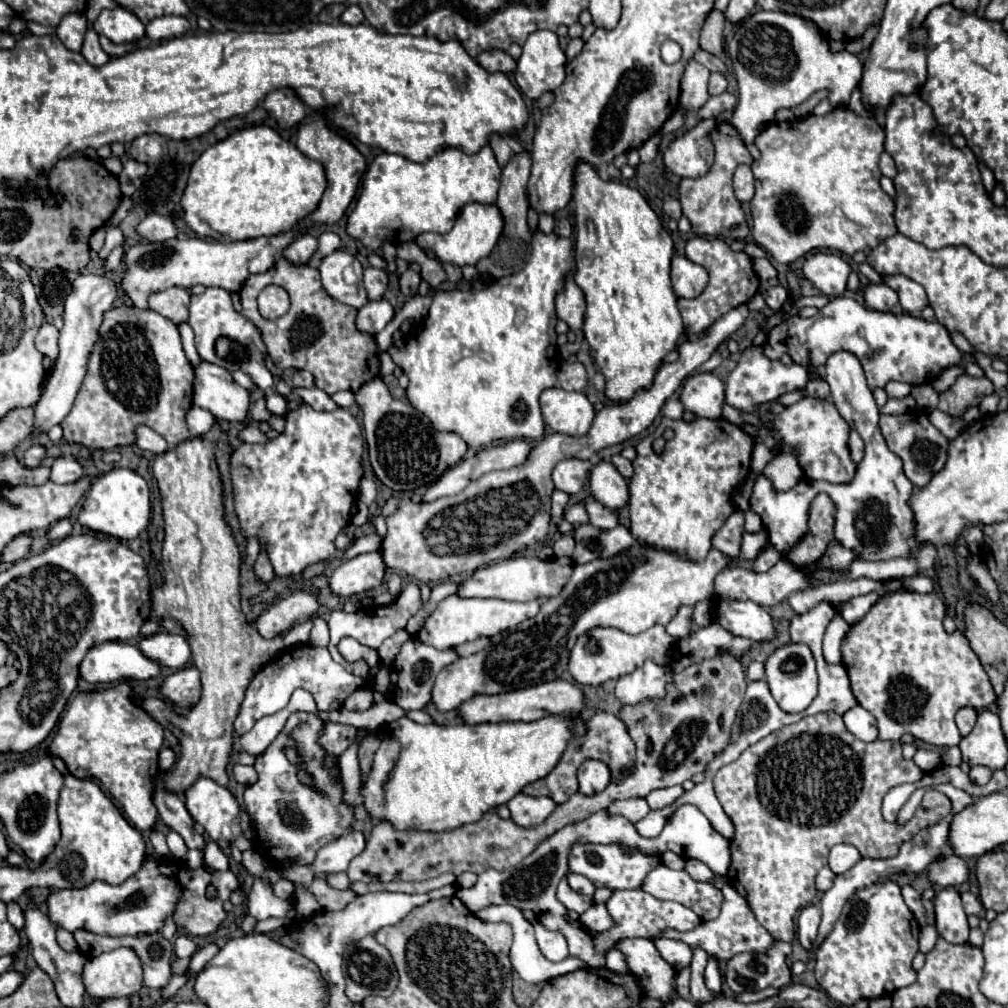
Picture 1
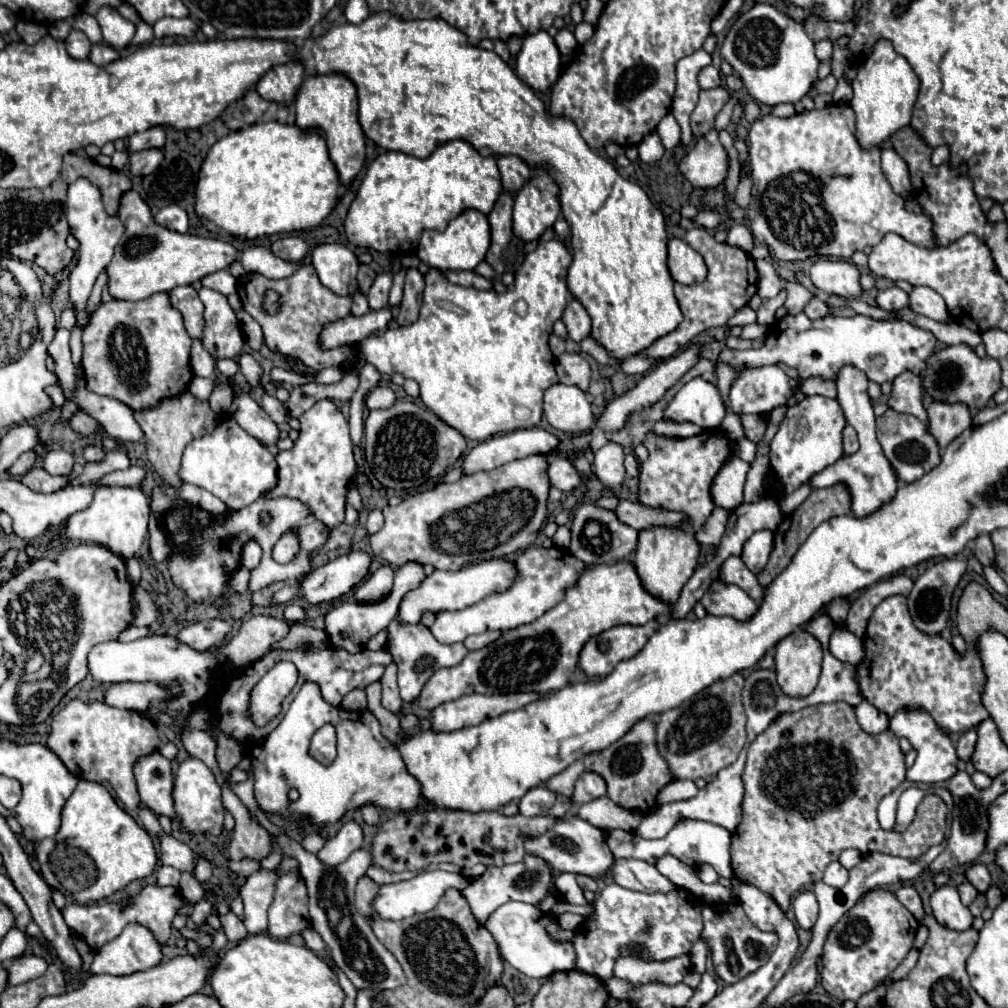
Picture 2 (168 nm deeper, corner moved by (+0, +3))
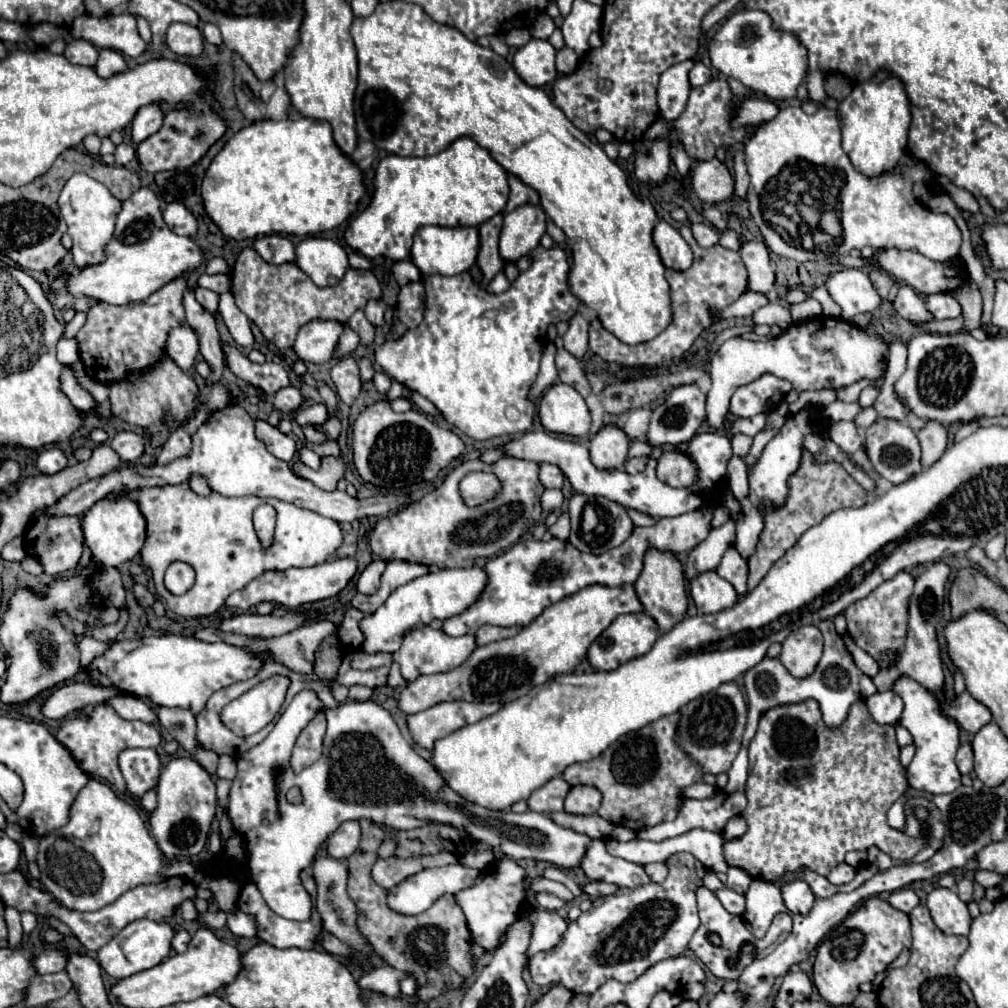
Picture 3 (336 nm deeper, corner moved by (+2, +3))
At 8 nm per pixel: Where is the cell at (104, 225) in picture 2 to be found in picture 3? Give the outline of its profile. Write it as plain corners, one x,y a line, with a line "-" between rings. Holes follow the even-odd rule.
73,174
61,190
59,196
61,214
69,226
67,234
73,240
73,262
77,268
97,266
105,262
105,244
111,240
115,230
115,220
121,210
121,202
103,186
87,174

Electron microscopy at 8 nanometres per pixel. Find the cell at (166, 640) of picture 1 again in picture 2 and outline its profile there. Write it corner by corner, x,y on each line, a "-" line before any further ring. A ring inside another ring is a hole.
213,618
213,620
193,622
193,624
185,626
177,634
177,638
179,638
179,642
185,642
195,650
209,650
211,646
219,644
231,630
233,630
233,626
227,620

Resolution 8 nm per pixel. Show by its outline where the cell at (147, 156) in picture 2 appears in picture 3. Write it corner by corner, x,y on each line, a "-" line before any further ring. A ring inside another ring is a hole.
173,110
165,116
163,126
157,134
149,136
137,146
137,160
145,172
163,172
173,168
189,168
225,134
225,122
215,112
191,114
187,110

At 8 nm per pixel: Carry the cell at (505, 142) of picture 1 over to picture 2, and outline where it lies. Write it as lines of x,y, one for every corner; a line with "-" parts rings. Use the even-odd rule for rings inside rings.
499,156
497,166
503,180
503,190
515,196
529,180
531,180
531,168
517,156

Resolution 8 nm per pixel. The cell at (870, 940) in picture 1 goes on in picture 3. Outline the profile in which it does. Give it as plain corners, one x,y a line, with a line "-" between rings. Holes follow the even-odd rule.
879,896
867,898
853,914
849,914
817,948
813,966
813,982
823,1000
833,1006
849,1006
863,982
871,982
893,962
903,948
911,946
911,924
905,912
897,912

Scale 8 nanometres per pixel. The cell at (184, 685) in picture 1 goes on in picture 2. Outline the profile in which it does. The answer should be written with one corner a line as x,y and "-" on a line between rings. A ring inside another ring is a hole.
123,682
123,684
111,684
107,690
103,690
103,702
115,708
127,708
135,712
145,712
149,702
165,702
167,690
161,684
151,682

